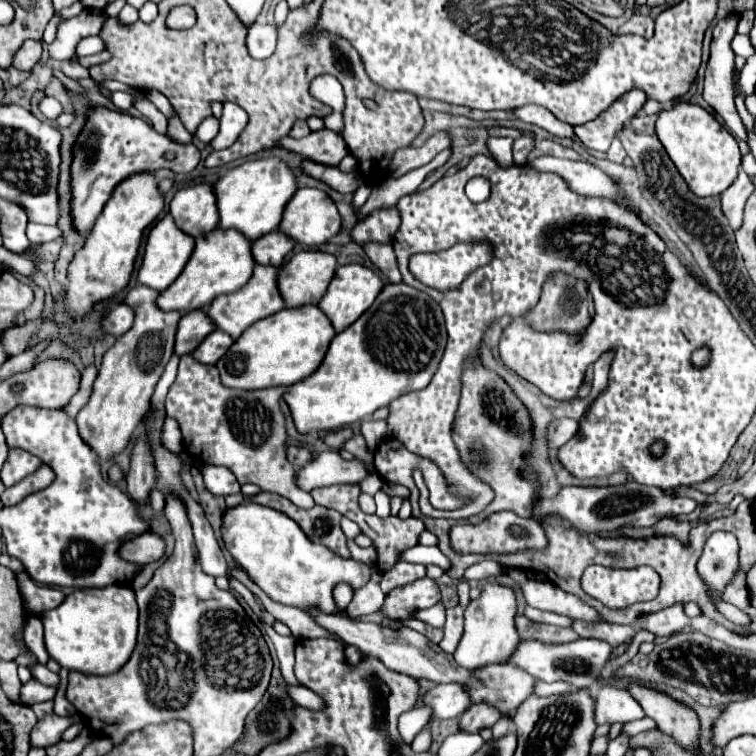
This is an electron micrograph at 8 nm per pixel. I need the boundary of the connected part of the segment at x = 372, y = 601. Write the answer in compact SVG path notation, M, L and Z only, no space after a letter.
M373 565L369 583L367 583L365 587L361 587L361 589L355 591L353 601L351 601L349 607L347 607L347 615L349 615L349 617L361 617L361 615L379 611L379 607L383 605L383 591L381 591L381 587L379 587L381 575L383 575L383 573L377 569L377 565Z

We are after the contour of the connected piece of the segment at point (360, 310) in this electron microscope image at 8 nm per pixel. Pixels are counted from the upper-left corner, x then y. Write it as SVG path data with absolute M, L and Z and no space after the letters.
M355 263L343 265L343 267L337 267L335 277L329 283L327 293L319 301L319 309L329 317L335 333L341 333L343 329L347 329L351 323L355 323L371 307L371 303L375 301L375 297L379 295L381 289L383 289L383 281L371 269L355 265Z

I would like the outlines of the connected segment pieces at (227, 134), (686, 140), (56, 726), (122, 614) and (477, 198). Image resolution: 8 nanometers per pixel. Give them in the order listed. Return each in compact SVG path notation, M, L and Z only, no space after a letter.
M223 103L223 117L221 117L221 129L217 133L217 137L209 143L211 149L219 151L219 149L227 149L231 147L239 133L243 131L243 127L247 125L247 113L237 105L237 103Z
M675 103L671 109L661 111L655 123L655 133L663 143L667 155L677 171L697 197L721 195L737 177L742 154L735 137L703 107L695 103Z
M53 713L53 715L39 719L31 731L31 747L47 749L47 747L59 743L63 731L67 727L71 727L73 723L83 723L83 717L79 713L73 713L69 717L59 717Z
M109 585L101 589L75 589L65 601L43 613L45 647L51 659L69 671L115 673L127 663L137 643L137 601L131 587Z
M477 176L468 181L465 193L471 201L480 203L489 198L490 188L491 184L486 178Z

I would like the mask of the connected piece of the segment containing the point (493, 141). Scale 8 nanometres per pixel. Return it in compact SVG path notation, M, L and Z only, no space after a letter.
M489 137L487 139L487 149L499 167L515 165L513 155L511 155L511 145L513 145L513 139L509 137Z

